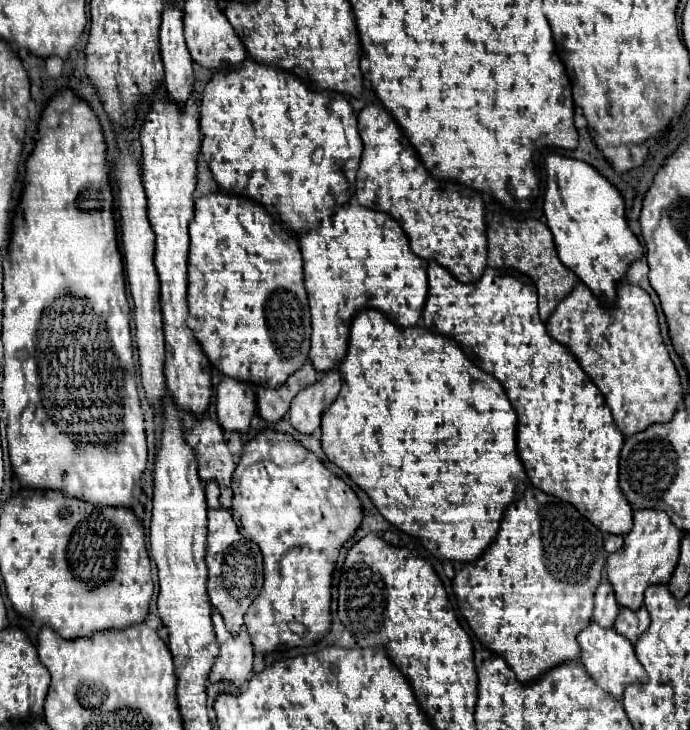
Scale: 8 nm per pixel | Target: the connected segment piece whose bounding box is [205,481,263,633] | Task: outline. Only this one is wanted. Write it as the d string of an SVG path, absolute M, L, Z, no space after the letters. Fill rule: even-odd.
M217 481L205 483L205 495L207 495L207 507L209 507L207 511L209 533L207 533L207 553L205 553L205 563L209 569L207 591L213 607L223 615L225 627L231 633L239 633L247 607L253 603L253 599L263 587L263 559L261 559L259 547L239 533L239 527L231 519L231 513L227 509L221 509Z

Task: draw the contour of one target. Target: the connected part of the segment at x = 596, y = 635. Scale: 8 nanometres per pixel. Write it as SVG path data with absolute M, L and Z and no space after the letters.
M591 621L579 635L577 635L579 647L581 647L581 663L585 665L587 673L597 681L599 687L603 687L609 695L621 699L625 685L633 681L645 681L645 671L641 669L641 663L635 657L635 649L627 637L617 633L613 627L601 627L599 623Z

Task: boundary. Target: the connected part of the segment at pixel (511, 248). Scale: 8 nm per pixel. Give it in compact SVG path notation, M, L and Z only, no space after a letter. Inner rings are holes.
M495 213L487 227L487 239L489 239L487 265L517 269L527 277L531 277L539 293L539 315L543 321L547 321L553 309L557 307L557 301L561 301L561 297L565 297L565 293L573 289L573 283L577 283L577 275L559 261L549 227L537 219L519 221L505 213Z

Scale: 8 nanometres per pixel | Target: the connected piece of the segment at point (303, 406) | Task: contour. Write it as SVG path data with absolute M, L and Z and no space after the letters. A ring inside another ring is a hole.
M325 371L315 383L301 387L301 391L291 401L289 421L301 433L315 433L321 423L323 409L337 397L339 393L339 371Z

